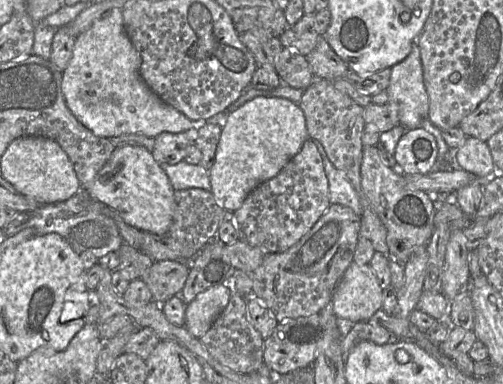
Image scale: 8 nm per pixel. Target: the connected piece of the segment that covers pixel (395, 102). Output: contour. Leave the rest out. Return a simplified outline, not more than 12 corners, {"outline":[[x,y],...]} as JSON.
{"outline":[[418,41],[391,69],[388,104],[406,129],[428,119]]}

